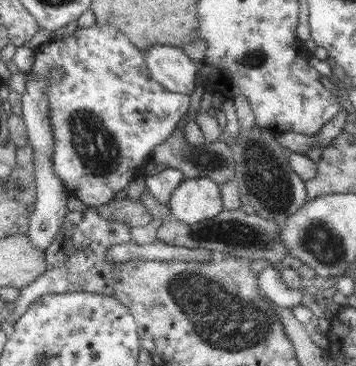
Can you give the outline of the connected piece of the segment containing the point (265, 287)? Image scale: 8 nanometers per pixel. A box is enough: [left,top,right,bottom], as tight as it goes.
[256,266,302,308]

